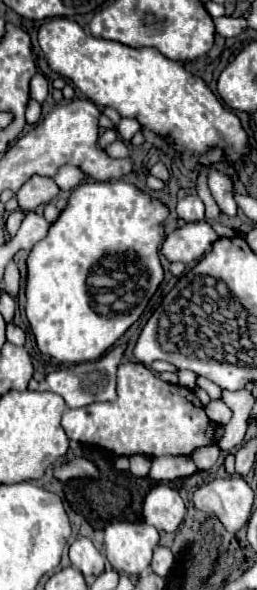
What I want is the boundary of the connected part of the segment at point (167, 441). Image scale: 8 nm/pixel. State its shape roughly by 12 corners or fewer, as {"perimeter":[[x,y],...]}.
{"perimeter":[[119,365],[117,399],[67,409],[71,441],[191,455],[215,423],[191,389]]}

